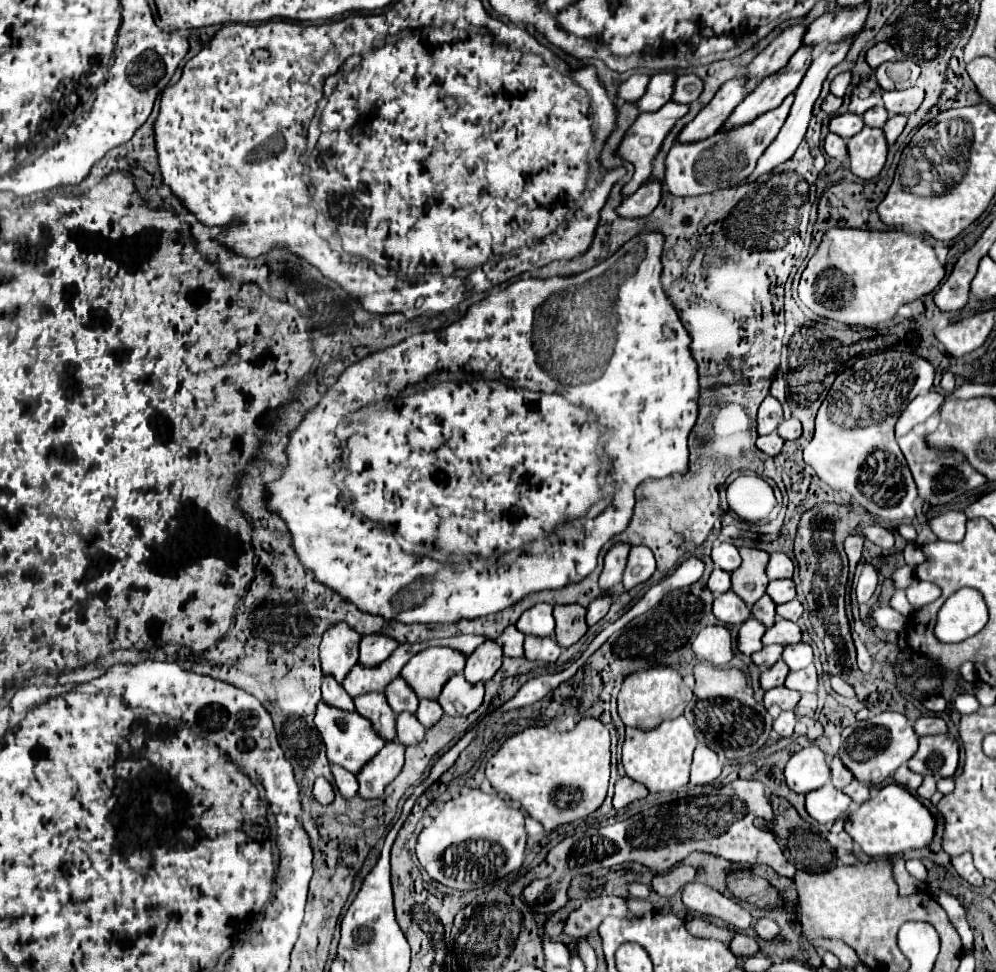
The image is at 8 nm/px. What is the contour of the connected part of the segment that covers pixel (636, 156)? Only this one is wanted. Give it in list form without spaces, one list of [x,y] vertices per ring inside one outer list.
[[[666,103],[666,105],[664,105],[662,109],[658,109],[658,111],[642,113],[642,115],[636,119],[636,123],[628,129],[624,141],[622,141],[620,149],[618,149],[618,153],[634,165],[634,177],[632,177],[630,183],[624,185],[624,189],[622,189],[622,193],[624,193],[626,197],[632,195],[632,193],[634,193],[634,191],[636,191],[636,189],[638,189],[638,187],[640,187],[640,185],[652,175],[654,159],[656,159],[656,155],[660,153],[664,139],[668,137],[668,133],[670,133],[672,127],[676,125],[676,121],[678,121],[680,117],[688,115],[688,111],[690,111],[688,105],[682,105],[682,103]]]

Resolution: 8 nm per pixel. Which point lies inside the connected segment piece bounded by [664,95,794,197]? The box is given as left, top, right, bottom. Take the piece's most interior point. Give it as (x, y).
(728, 157)

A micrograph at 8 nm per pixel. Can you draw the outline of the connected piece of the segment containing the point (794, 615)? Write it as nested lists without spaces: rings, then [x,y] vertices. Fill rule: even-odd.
[[[798,599],[790,601],[790,603],[784,603],[784,605],[778,605],[776,607],[776,613],[782,617],[782,619],[788,619],[788,621],[798,621],[802,617],[802,605]]]

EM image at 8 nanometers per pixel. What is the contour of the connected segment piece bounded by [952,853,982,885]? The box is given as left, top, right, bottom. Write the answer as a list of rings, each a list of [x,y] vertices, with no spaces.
[[[964,853],[964,855],[960,855],[960,857],[954,857],[952,859],[952,865],[954,865],[954,869],[966,879],[966,881],[970,881],[970,883],[974,883],[974,885],[978,885],[980,883],[980,873],[974,869],[974,865],[972,865],[972,855],[970,853]]]

